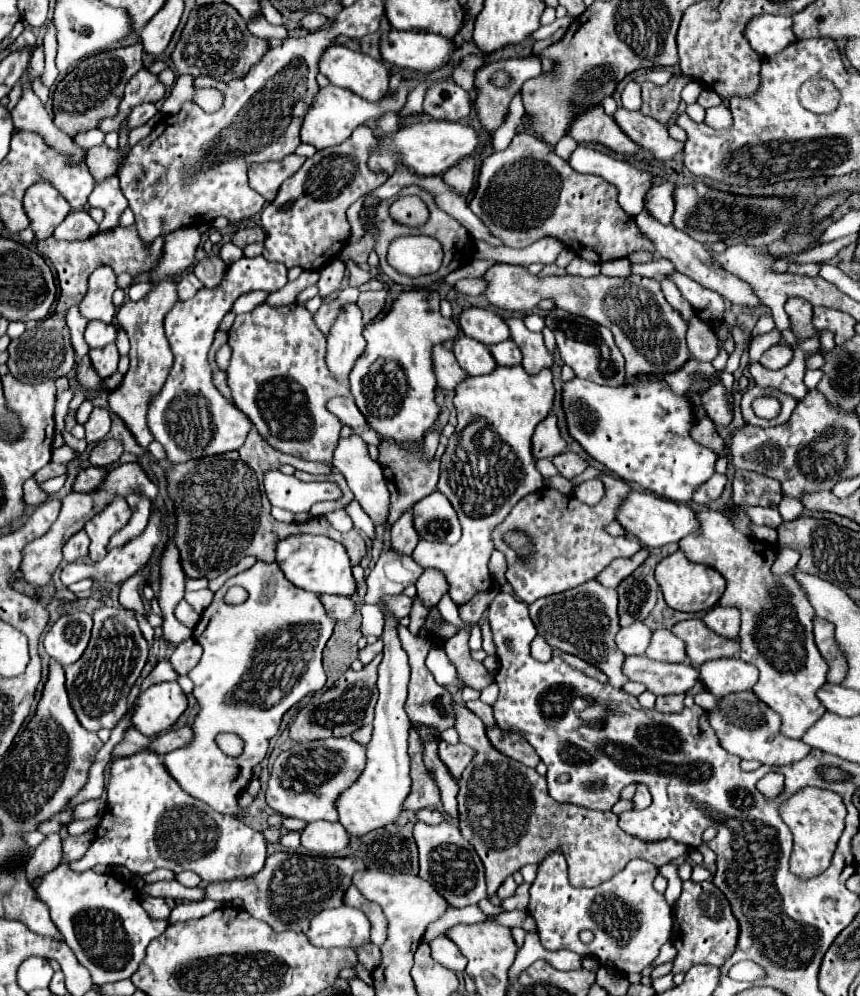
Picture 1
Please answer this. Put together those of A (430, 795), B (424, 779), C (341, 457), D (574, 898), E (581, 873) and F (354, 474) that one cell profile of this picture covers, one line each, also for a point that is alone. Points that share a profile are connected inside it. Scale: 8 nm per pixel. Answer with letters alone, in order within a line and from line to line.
A B
C F
D
E

